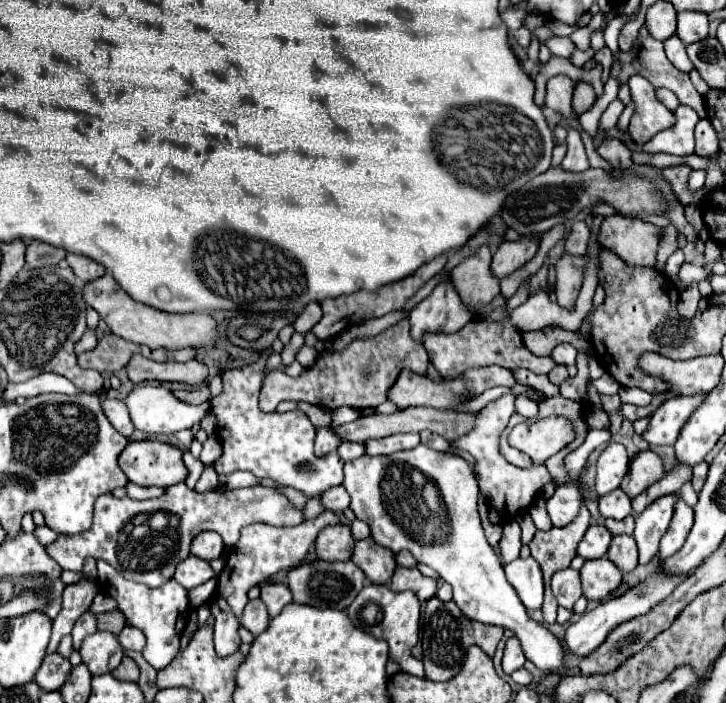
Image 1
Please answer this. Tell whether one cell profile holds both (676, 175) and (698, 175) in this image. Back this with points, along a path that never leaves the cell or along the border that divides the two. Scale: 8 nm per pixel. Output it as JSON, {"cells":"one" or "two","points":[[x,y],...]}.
{"cells":"two","points":[[692,169],[688,179],[689,190],[695,193],[701,190],[703,187],[705,187]]}

